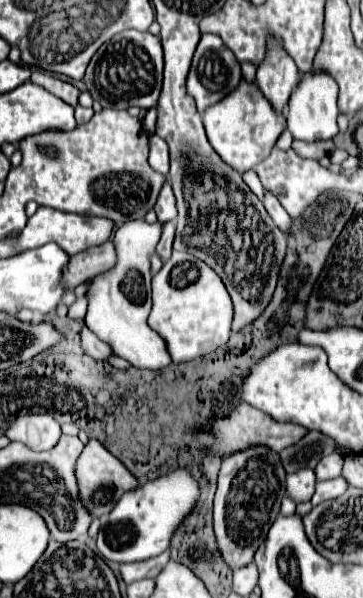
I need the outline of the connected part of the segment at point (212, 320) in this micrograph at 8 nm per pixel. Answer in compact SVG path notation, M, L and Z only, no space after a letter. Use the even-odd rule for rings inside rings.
M174 251L152 279L152 313L148 325L158 331L170 349L174 363L188 363L204 357L230 339L234 307L232 299L214 269L190 253Z

